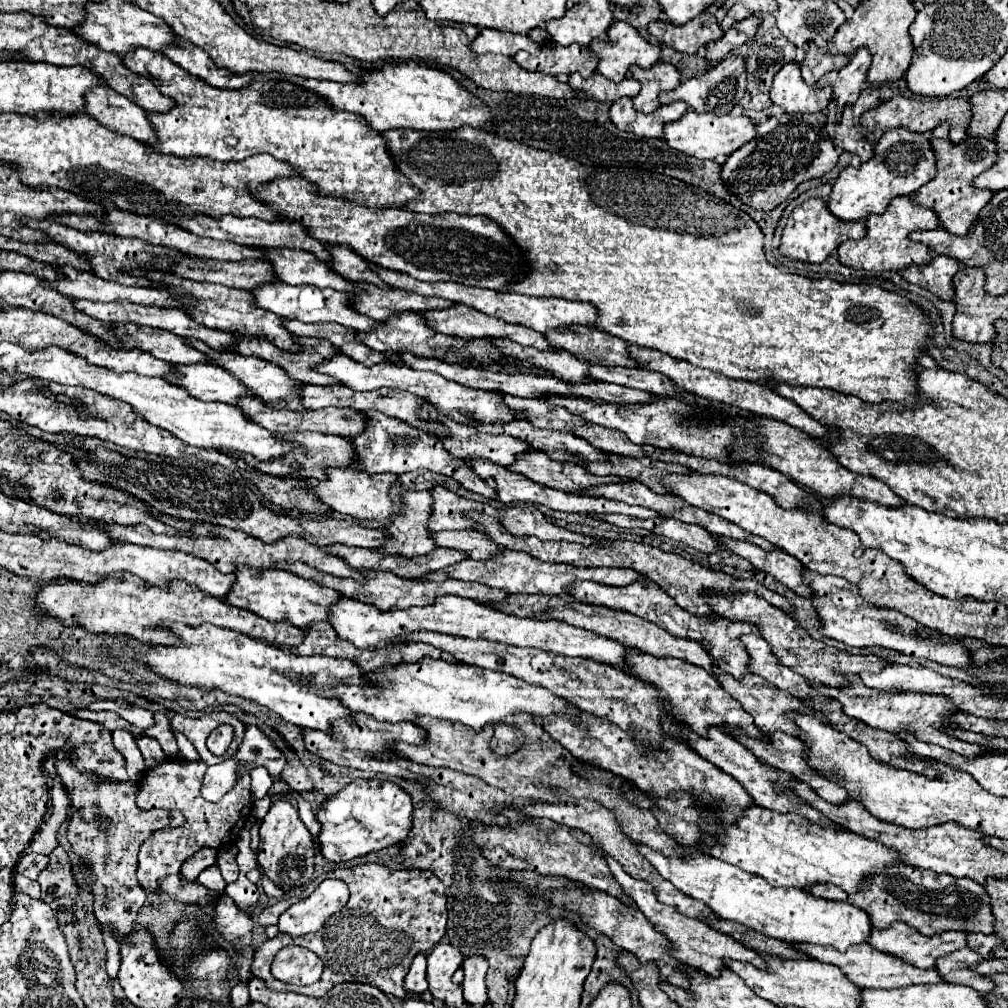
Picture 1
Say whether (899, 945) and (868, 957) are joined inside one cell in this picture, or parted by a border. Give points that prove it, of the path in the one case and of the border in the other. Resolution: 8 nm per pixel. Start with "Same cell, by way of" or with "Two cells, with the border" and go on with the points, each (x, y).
Two cells, with the border (869, 943), (876, 950), (898, 956), (898, 958), (902, 958), (903, 961), (909, 962), (919, 969), (936, 969)

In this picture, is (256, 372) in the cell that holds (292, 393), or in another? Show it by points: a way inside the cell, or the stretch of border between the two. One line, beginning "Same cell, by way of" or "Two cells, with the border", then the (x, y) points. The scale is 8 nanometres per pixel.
Same cell, by way of (267, 375)

